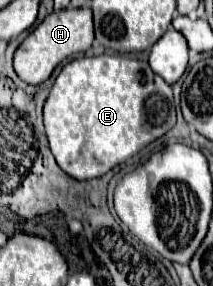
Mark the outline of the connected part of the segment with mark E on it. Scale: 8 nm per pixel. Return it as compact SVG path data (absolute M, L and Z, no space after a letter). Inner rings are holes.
M124 55L80 57L62 67L44 105L50 149L70 177L102 177L176 125L172 87L146 61Z

